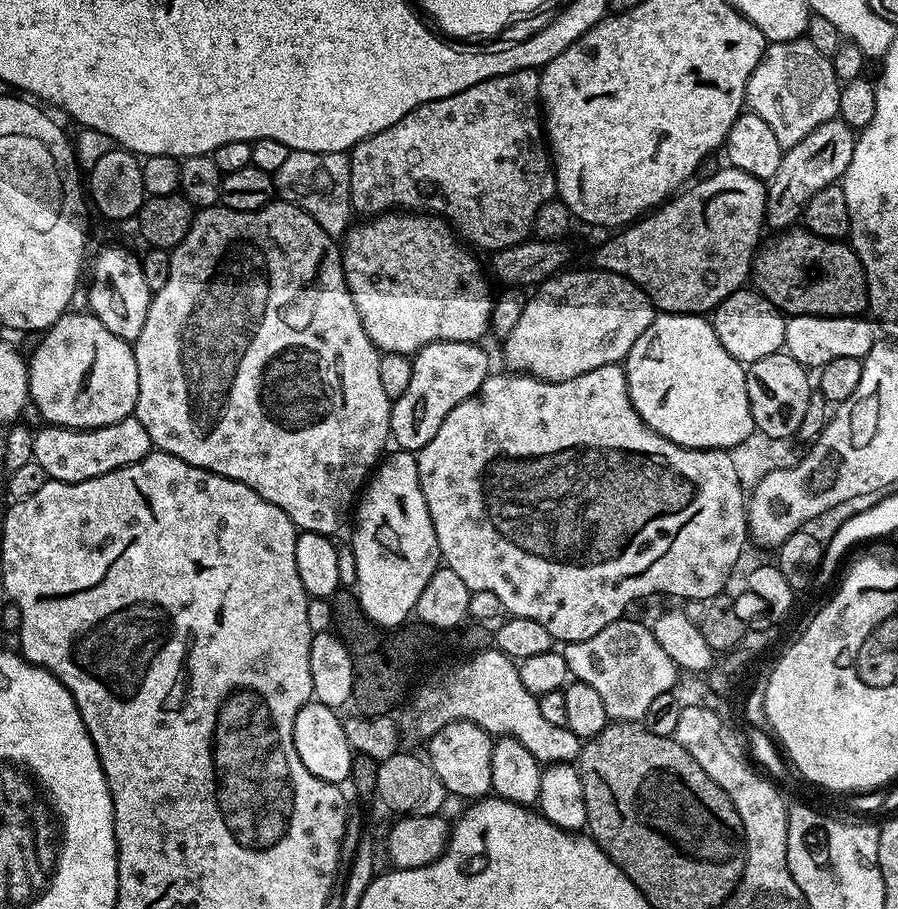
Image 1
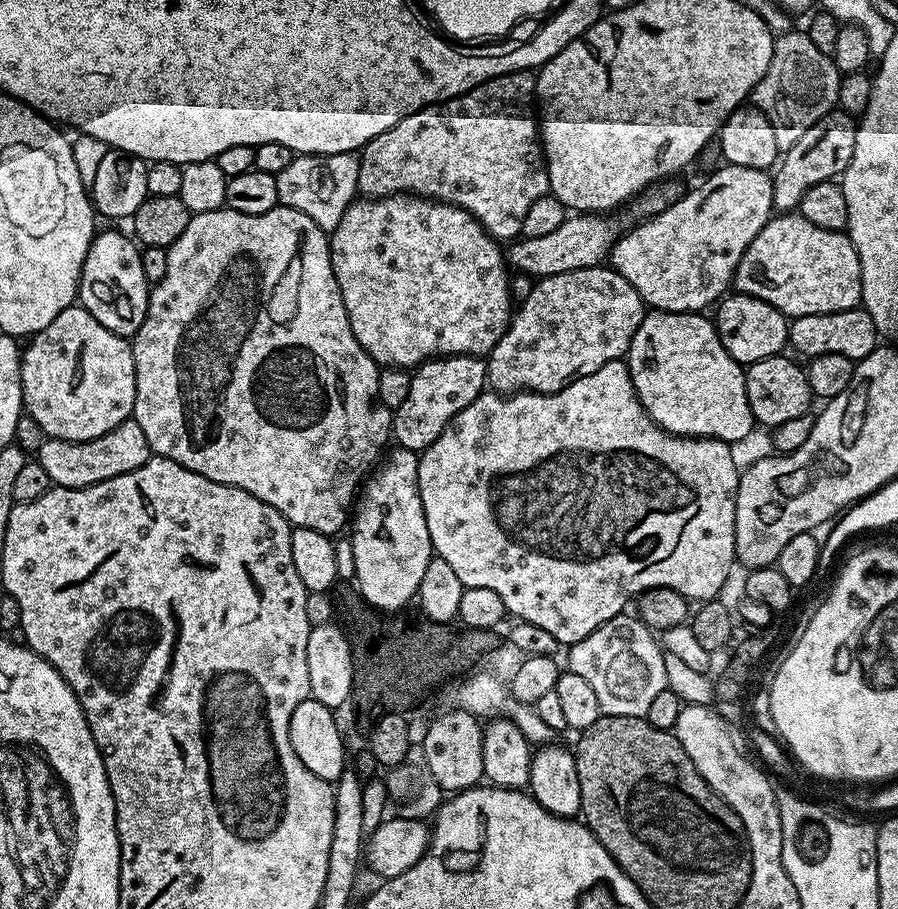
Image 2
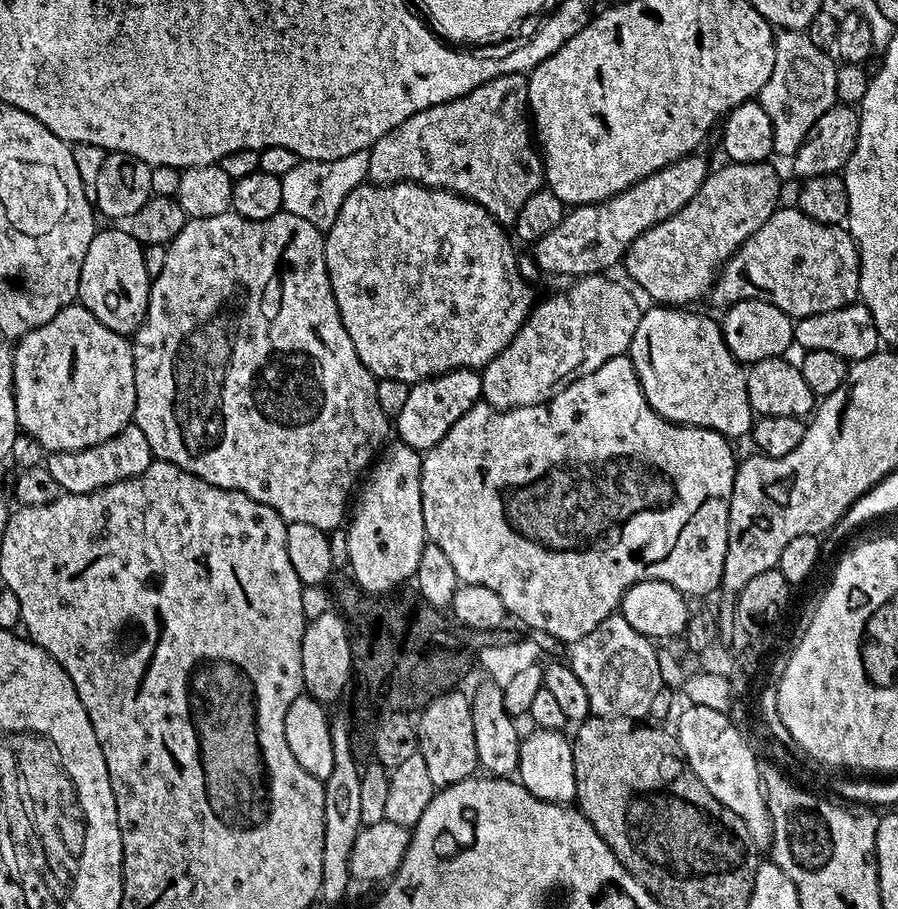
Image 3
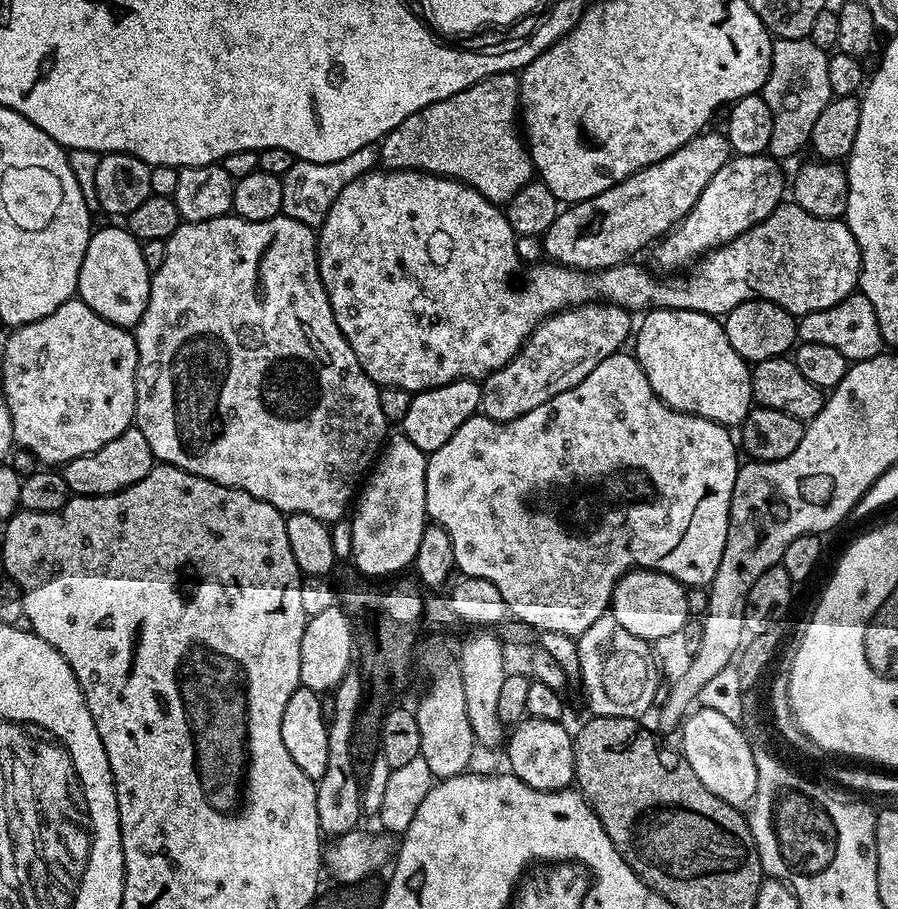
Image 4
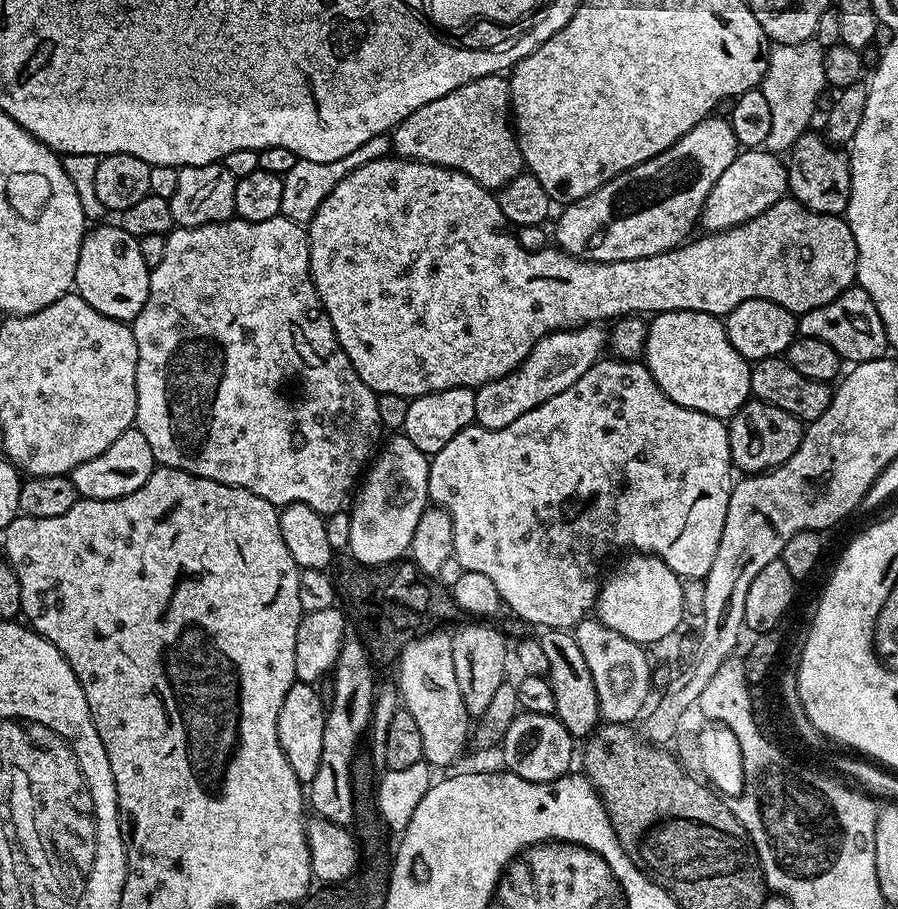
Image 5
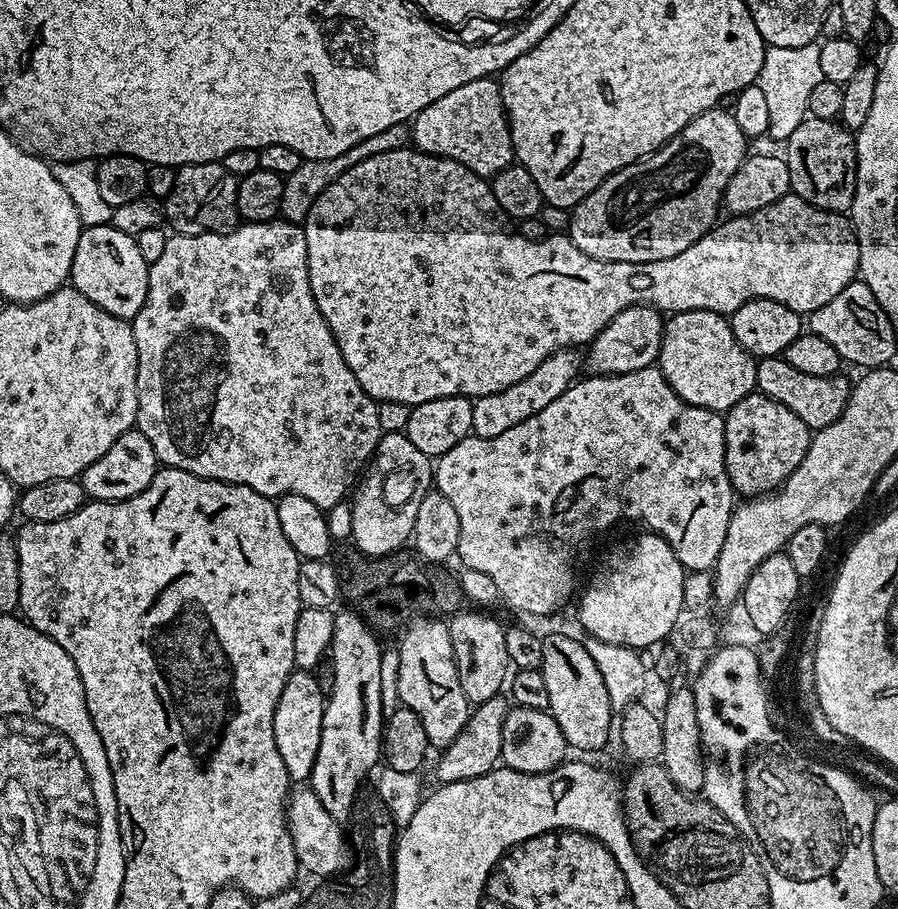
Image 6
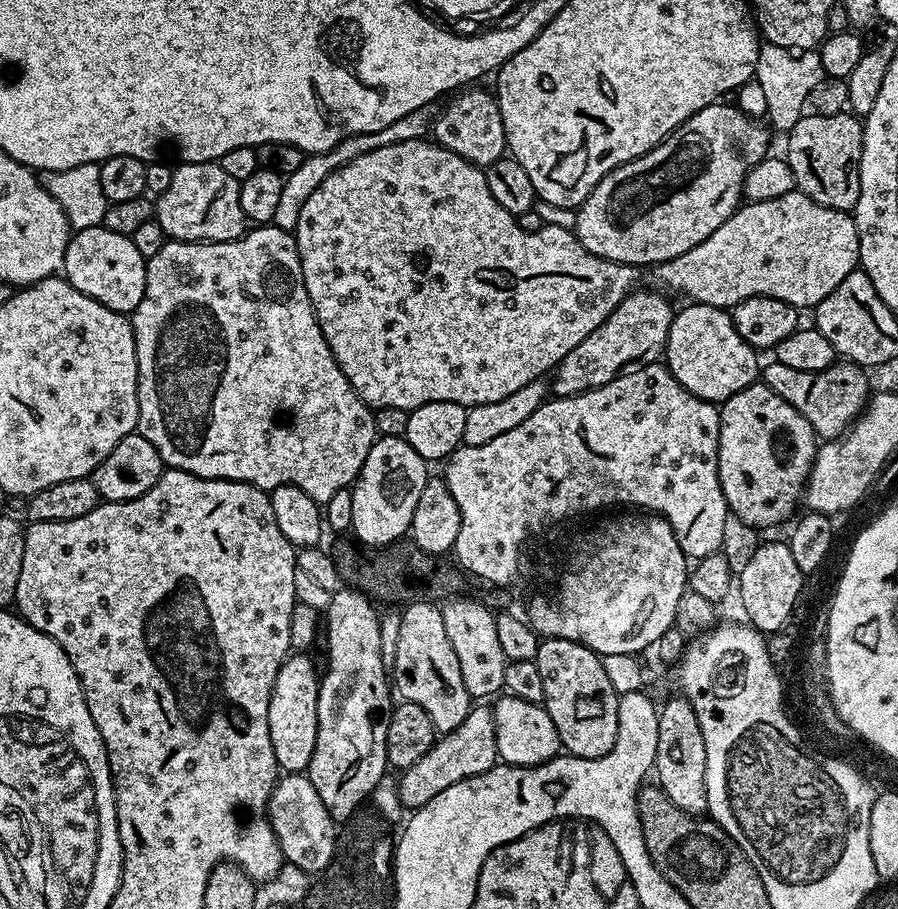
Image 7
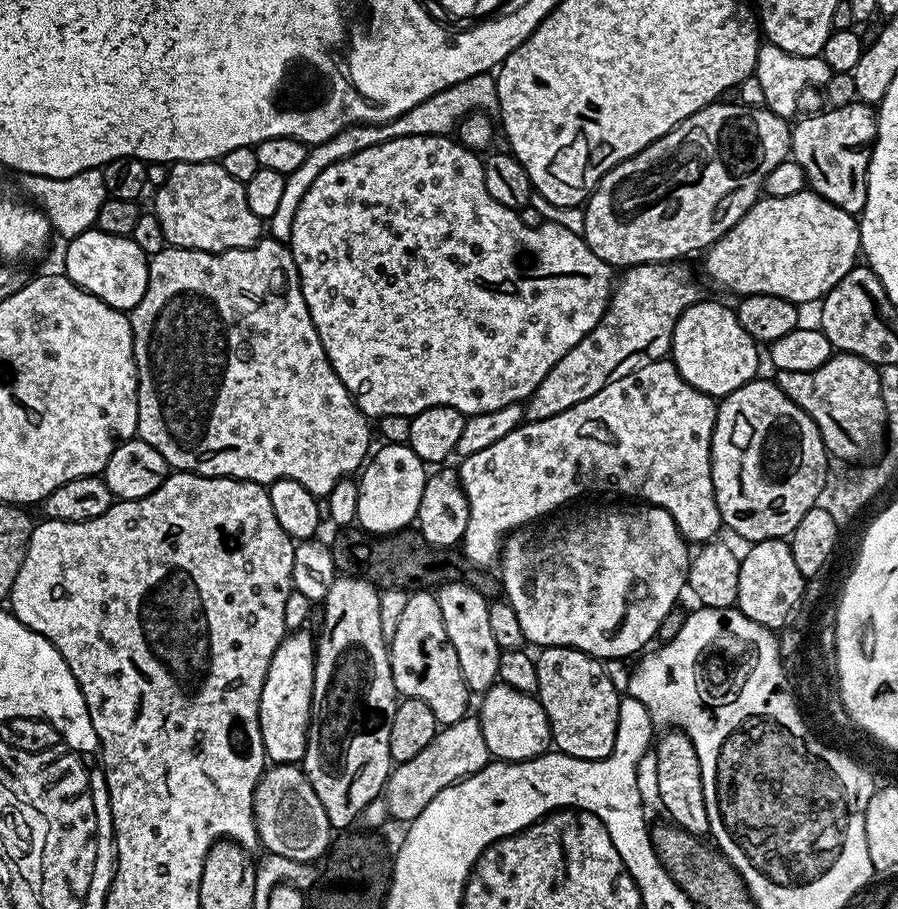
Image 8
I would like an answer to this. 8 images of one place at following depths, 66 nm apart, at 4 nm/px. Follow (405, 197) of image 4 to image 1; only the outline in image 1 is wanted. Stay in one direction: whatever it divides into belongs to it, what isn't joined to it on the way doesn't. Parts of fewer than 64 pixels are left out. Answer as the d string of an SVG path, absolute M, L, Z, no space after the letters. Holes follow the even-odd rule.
M393 210L360 223L364 224L349 227L342 240L344 281L374 347L381 353L412 356L430 342L480 342L484 335L489 335L493 285L485 269L484 272L480 269L477 253L462 242L447 220L431 214ZM793 226L773 236L776 237L757 251L752 261L750 280L755 291L762 293L781 312L788 316L860 316L868 308L864 268L851 243L827 240L825 236L809 232L803 226Z

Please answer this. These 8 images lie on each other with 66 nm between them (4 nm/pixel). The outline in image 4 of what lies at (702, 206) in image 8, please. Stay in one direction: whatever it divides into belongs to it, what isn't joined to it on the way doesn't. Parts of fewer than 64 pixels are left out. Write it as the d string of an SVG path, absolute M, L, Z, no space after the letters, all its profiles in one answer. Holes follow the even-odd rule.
M705 130L694 137L686 146L674 150L662 162L654 162L642 170L638 170L630 178L610 186L610 190L602 190L589 200L583 200L577 204L565 207L557 216L554 226L543 234L543 255L551 263L563 264L566 268L583 268L585 270L599 270L612 268L615 264L623 264L631 261L635 252L647 249L656 243L661 236L667 236L677 224L683 220L684 215L691 210L694 202L698 202L698 194L706 190L706 182L722 170L724 163L730 159L730 149L727 135L720 136L713 130Z

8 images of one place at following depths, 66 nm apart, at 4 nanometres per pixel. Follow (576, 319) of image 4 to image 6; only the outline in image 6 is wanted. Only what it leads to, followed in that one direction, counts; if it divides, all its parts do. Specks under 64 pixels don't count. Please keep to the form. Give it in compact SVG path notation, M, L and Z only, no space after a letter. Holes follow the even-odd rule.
M562 348L552 352L540 363L532 374L526 374L522 382L514 382L514 386L506 386L506 390L498 390L496 394L477 396L472 400L471 435L482 438L498 438L498 434L510 430L510 426L518 426L518 422L526 422L538 410L550 406L554 398L558 398L577 379L576 371L582 368L582 360L575 356L571 348Z

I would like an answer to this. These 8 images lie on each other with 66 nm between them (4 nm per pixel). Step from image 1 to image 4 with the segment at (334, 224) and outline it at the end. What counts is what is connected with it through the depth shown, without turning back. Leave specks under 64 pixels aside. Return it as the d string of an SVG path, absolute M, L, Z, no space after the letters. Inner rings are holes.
M375 147L354 150L354 154L349 154L347 158L338 158L338 162L319 164L296 160L292 169L282 177L281 213L310 226L313 230L319 229L330 206L334 206L334 198L338 198L338 194L342 194L342 190L346 190L346 186L354 182L354 178L373 171L377 164L378 152Z

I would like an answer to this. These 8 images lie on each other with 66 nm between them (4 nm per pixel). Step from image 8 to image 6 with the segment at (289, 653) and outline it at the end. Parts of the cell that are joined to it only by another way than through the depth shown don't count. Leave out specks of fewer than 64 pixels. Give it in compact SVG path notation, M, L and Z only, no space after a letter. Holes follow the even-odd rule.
M308 670L292 671L286 686L282 686L282 698L278 698L278 706L274 710L274 742L278 742L282 766L286 766L286 774L292 782L304 782L311 777L314 762L318 758L318 746L322 742L326 688L312 676L315 675Z

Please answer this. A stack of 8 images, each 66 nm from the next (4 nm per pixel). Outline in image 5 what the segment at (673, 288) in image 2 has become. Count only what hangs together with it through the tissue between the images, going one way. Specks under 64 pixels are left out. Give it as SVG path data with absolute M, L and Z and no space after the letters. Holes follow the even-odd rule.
M763 147L737 151L734 162L714 182L700 215L699 227L705 233L724 232L742 222L750 222L750 218L758 218L758 214L770 210L774 202L785 199L787 192L788 169L777 153Z

